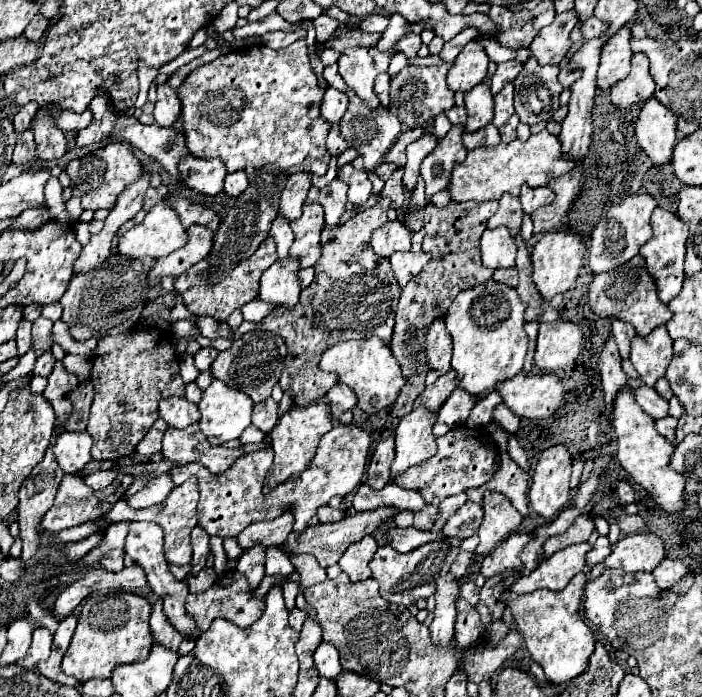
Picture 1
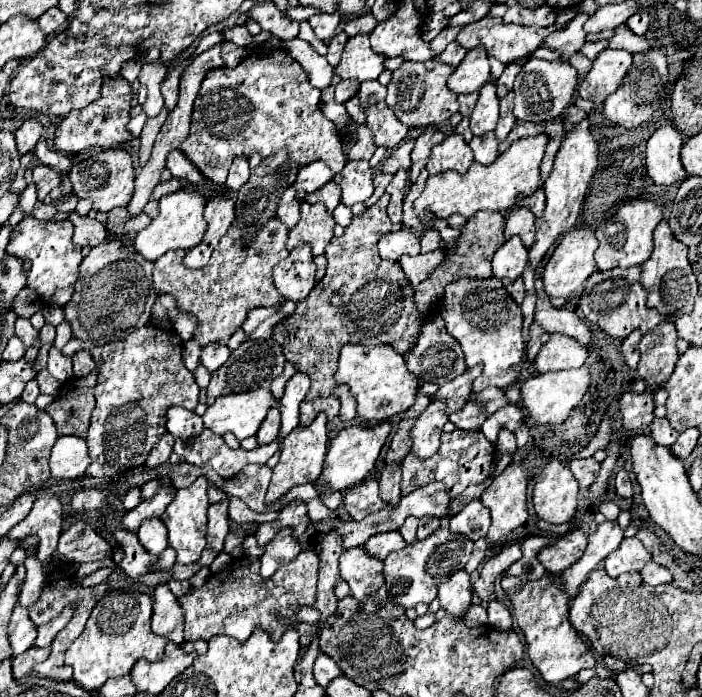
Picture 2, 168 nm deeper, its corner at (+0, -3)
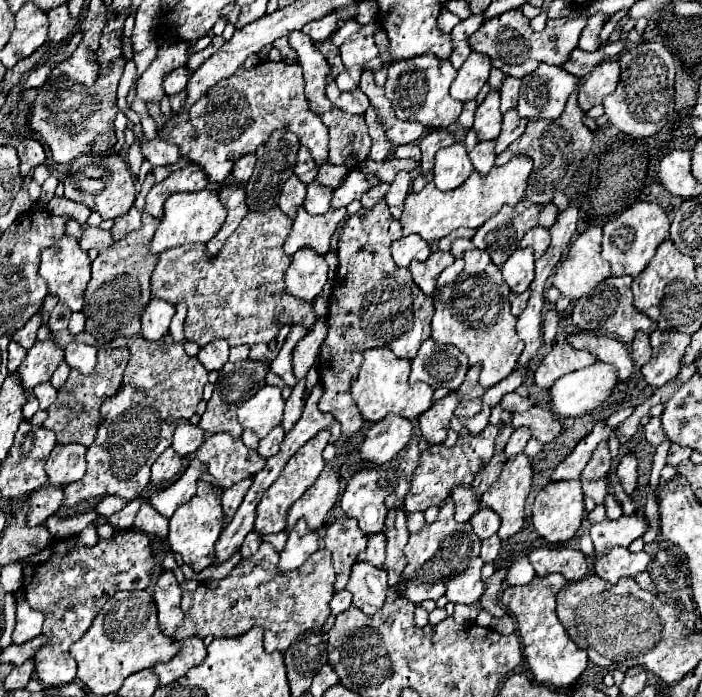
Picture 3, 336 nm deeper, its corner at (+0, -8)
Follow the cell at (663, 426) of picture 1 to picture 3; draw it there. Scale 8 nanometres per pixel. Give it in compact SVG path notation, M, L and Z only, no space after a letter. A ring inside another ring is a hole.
M652 417L652 419L650 419L650 423L648 423L648 425L644 425L644 435L646 435L648 443L650 443L650 445L654 445L654 447L658 447L662 441L666 441L666 439L668 439L668 437L664 435L664 429L662 429L662 423L660 423L660 419L658 419L658 417Z

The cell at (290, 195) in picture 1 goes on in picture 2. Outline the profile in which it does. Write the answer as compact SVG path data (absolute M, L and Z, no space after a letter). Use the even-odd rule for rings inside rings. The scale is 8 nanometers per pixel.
M312 162L308 166L302 166L300 172L298 172L298 178L296 178L296 192L298 192L298 198L302 200L306 194L322 188L324 184L328 184L328 180L332 180L334 174L332 170L324 164L324 162Z

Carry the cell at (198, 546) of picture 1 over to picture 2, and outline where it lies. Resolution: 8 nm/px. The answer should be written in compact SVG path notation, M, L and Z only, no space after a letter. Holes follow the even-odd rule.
M228 498L218 502L218 504L212 504L208 508L208 548L216 550L216 552L222 552L224 548L224 538L226 534L230 532L230 526L228 526Z

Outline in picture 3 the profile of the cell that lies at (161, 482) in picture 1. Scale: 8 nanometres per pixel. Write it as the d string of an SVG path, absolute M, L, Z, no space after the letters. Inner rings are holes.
M110 495L110 497L104 497L104 499L102 499L102 503L96 507L96 513L112 515L112 513L124 509L124 507L126 507L126 501L124 501L124 499L120 499L120 497L116 497L116 495Z

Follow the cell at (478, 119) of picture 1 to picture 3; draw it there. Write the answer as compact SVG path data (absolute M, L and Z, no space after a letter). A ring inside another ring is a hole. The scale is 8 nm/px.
M492 89L486 99L476 109L474 119L474 131L478 135L478 141L496 139L502 125L502 111L500 111L500 93Z

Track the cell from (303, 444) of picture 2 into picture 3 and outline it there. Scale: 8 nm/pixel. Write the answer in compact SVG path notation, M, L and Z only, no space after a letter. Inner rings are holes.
M320 431L318 435L314 435L304 447L300 447L292 457L290 461L286 463L284 471L280 473L280 477L272 483L272 487L268 487L268 491L264 493L262 501L260 501L260 507L258 507L258 517L254 521L254 533L258 535L268 535L268 533L278 533L286 527L286 513L288 513L288 507L300 499L304 495L304 491L308 487L314 485L314 481L320 477L322 469L324 469L324 459L322 459L322 451L324 447L328 445L328 439L330 439L330 433L328 431Z

